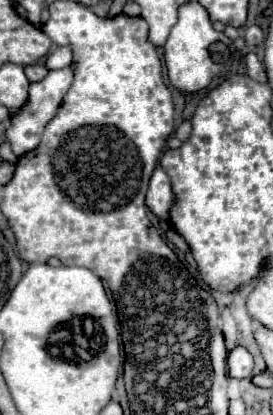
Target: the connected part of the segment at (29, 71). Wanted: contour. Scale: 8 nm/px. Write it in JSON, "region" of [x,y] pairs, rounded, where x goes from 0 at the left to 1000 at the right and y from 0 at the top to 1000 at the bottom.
{"region":[[[110,154],[110,159],[95,159],[95,183],[103,183],[110,198],[147,198],[147,193],[161,193],[168,178],[176,178],[176,164],[161,164],[161,159],[147,159],[147,154]]]}

